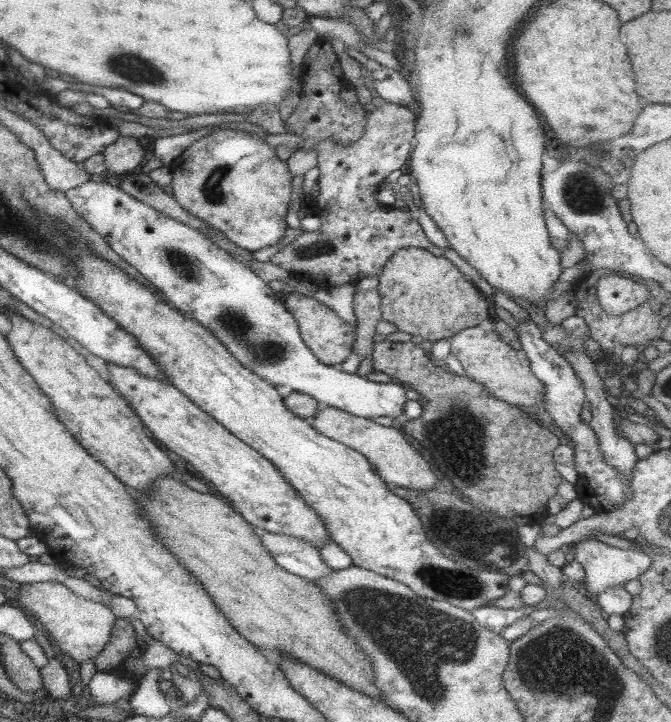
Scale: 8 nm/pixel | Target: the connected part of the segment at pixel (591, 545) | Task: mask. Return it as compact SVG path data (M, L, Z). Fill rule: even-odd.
M587 538L575 543L573 558L584 568L584 580L579 586L583 592L599 594L612 586L619 586L624 582L635 580L650 565L652 554L647 551L633 551L630 549L619 549Z

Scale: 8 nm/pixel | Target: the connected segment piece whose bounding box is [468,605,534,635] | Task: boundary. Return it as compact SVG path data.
M483 605L468 611L477 621L477 624L486 628L489 632L499 635L503 627L519 620L521 616L527 616L533 609L531 606L524 606L519 609L501 609L492 605Z

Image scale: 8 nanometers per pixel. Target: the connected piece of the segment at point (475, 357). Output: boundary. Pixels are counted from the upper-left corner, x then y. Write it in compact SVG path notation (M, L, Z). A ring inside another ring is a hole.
M478 326L464 328L451 336L449 340L450 353L460 362L465 374L477 382L477 384L482 384L482 387L486 391L489 391L495 398L522 409L530 408L529 406L542 408L544 384L538 378L535 378L535 375L531 372L528 366L530 362L522 350L515 350L507 346L495 331L482 330Z

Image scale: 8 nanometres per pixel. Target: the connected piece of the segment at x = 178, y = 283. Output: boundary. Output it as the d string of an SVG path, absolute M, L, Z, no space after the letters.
M87 180L81 186L66 191L64 196L72 210L86 220L86 224L105 240L121 260L129 263L129 266L133 267L146 282L159 290L165 297L165 302L169 302L181 314L195 319L199 325L208 329L243 368L269 380L270 384L289 386L293 393L309 395L327 407L337 408L353 416L365 419L391 416L399 419L402 415L402 404L407 400L404 393L407 389L405 386L394 381L369 382L366 377L336 370L332 365L321 364L301 340L295 319L275 297L269 285L222 248L211 244L209 238L203 236L201 232L161 215L148 205L143 205L121 192L117 186L111 186L106 182Z

